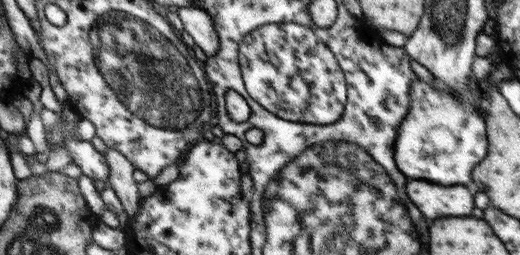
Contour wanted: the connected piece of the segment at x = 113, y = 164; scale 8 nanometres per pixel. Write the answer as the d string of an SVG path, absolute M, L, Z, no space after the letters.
M108 148L104 153L104 158L108 162L108 187L116 192L131 220L132 216L138 215L144 199L138 192L138 183L133 179L135 167L123 153L115 149Z

